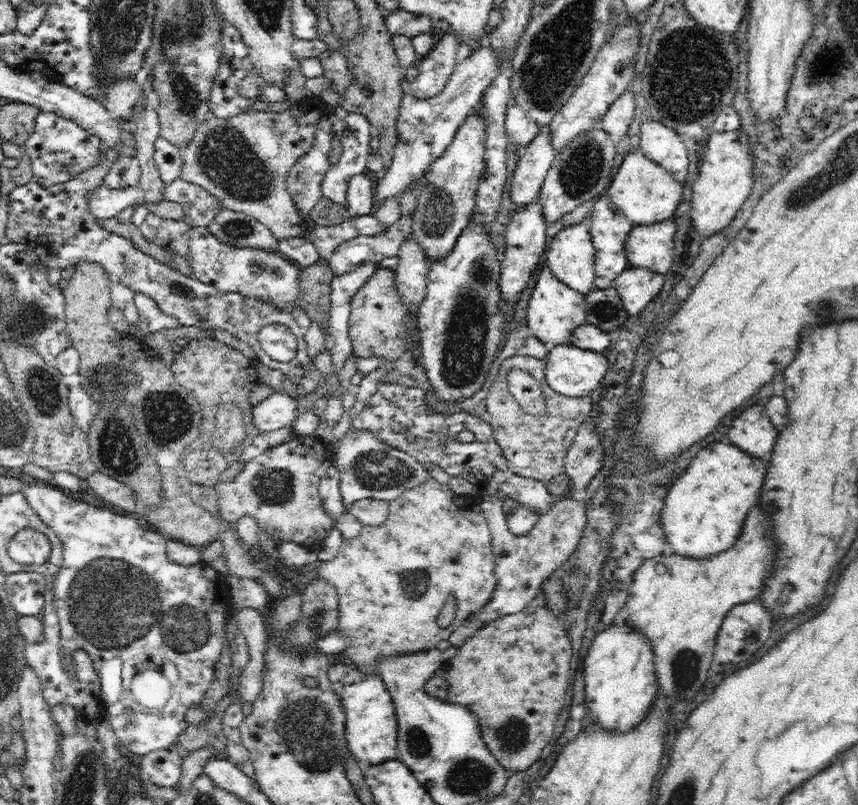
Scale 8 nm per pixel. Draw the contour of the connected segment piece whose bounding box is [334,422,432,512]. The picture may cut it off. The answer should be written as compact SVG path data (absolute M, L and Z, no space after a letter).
M352 422L344 438L336 442L336 445L334 464L339 470L339 491L346 512L350 511L356 501L367 498L391 501L405 490L418 486L426 479L432 479L426 465L407 452L378 440L369 430L355 430Z

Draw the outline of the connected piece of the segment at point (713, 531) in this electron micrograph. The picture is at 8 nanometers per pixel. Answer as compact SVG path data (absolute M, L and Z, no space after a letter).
M714 442L702 448L692 464L686 468L686 472L672 484L665 498L666 504L660 518L666 540L672 546L673 552L686 557L706 558L730 548L742 530L742 522L748 510L758 502L756 494L760 494L764 486L764 476L766 466L762 459L746 453L734 443Z

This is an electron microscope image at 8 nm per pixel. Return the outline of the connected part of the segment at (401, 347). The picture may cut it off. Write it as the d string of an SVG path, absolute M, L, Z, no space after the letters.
M379 267L377 272L356 292L351 303L348 334L352 339L354 356L366 358L382 356L394 362L406 349L410 327L406 323L408 312L395 285L394 269Z

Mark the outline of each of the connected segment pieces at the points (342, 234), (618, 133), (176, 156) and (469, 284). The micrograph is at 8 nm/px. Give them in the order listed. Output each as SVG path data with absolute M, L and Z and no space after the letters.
M350 211L350 216L340 225L318 225L310 234L306 231L304 238L309 242L313 242L315 248L319 251L320 258L330 260L336 249L342 244L359 236L359 232L356 229L356 217L357 214L354 211Z
M625 90L604 115L602 127L614 140L620 140L631 126L635 116L635 96L632 90Z
M162 137L155 140L155 151L152 156L164 184L169 185L180 176L183 166L182 153L180 148Z
M475 212L452 252L430 265L426 296L420 302L415 320L420 337L420 360L434 385L436 397L442 401L458 402L472 396L492 371L493 358L507 332L498 286L501 271L490 229L487 230L482 219L476 219Z

